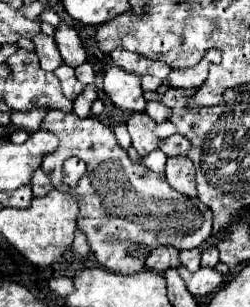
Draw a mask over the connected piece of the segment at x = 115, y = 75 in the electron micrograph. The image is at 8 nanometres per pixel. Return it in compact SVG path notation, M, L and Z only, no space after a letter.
M111 66L105 72L105 92L115 106L131 112L145 112L145 98L139 76L127 74L119 66Z

